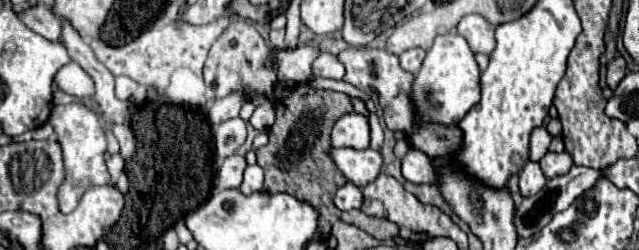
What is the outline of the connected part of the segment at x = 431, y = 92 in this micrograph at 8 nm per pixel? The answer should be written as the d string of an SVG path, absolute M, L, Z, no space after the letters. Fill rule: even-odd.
M444 33L434 39L422 69L416 75L412 89L412 103L420 123L456 125L480 101L480 69L466 39L458 33Z

